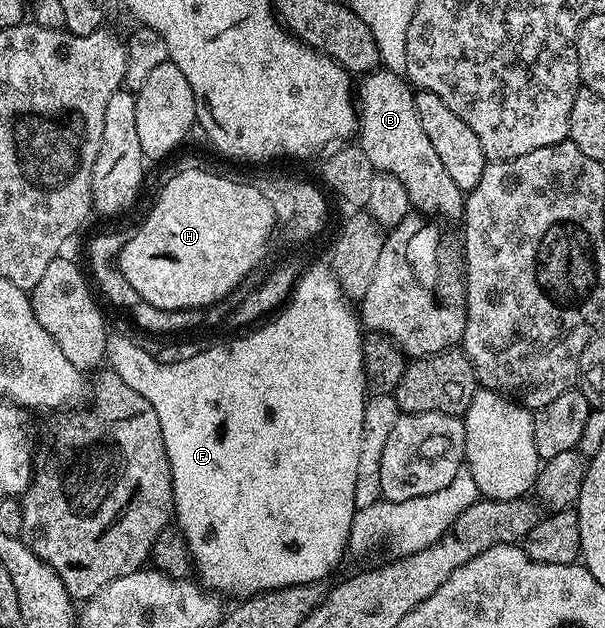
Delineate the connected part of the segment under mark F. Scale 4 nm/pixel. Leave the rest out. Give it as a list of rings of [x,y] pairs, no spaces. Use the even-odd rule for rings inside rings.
[[[321,265],[321,267],[312,267],[309,271],[307,268],[307,270],[301,274],[296,282],[295,290],[292,292],[288,301],[284,303],[282,310],[275,317],[269,318],[263,325],[249,330],[249,335],[244,335],[241,339],[232,339],[229,343],[217,342],[206,352],[199,353],[198,357],[191,358],[190,361],[183,361],[174,365],[160,364],[151,350],[148,352],[146,348],[139,347],[134,340],[127,339],[124,335],[116,335],[116,333],[109,334],[108,354],[106,356],[107,366],[114,373],[118,373],[118,377],[122,377],[122,381],[126,381],[126,385],[130,385],[130,389],[134,389],[134,393],[142,393],[142,397],[146,397],[146,401],[150,401],[150,405],[154,405],[154,413],[158,413],[158,425],[162,425],[162,437],[166,441],[166,457],[170,461],[170,473],[172,474],[172,488],[174,489],[174,523],[175,526],[179,527],[180,532],[184,534],[184,540],[188,543],[188,548],[192,554],[195,574],[197,576],[200,574],[200,576],[198,576],[199,582],[207,587],[209,591],[215,591],[224,597],[227,597],[227,595],[251,597],[253,595],[261,595],[264,591],[277,591],[283,587],[301,587],[303,583],[318,583],[327,580],[327,575],[339,565],[340,558],[342,558],[343,555],[346,555],[346,552],[348,551],[350,525],[354,521],[354,517],[358,510],[356,502],[354,501],[354,481],[358,477],[358,449],[362,445],[364,401],[366,392],[369,390],[368,378],[364,376],[364,335],[362,334],[362,324],[358,318],[357,312],[353,310],[353,308],[351,311],[348,307],[351,307],[350,301],[344,296],[344,291],[338,285],[336,278],[332,276],[331,270],[329,270],[327,266]]]

